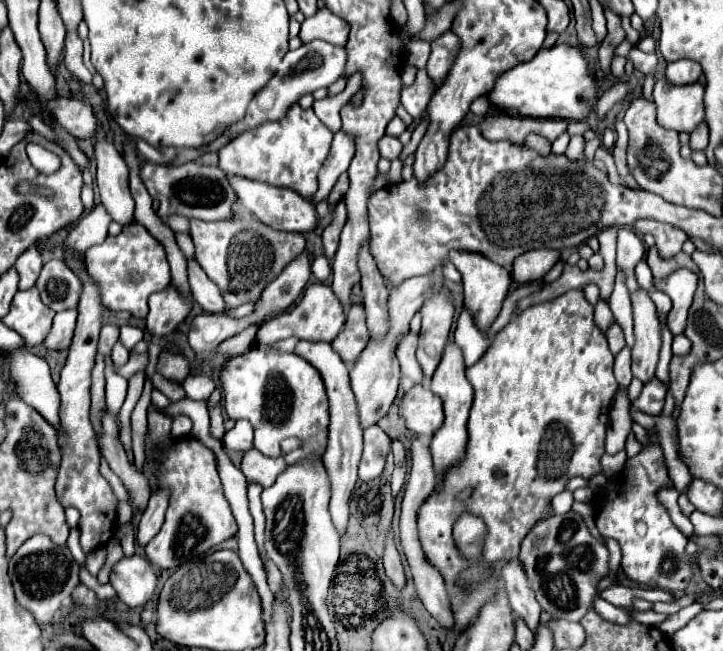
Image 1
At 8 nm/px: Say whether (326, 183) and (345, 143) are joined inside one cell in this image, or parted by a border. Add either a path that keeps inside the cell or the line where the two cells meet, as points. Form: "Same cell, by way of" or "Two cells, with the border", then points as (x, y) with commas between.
Same cell, by way of (341, 164)

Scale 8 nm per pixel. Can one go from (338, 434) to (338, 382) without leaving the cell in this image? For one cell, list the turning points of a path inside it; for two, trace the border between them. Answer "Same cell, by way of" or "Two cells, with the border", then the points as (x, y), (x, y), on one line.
Same cell, by way of (341, 419)

